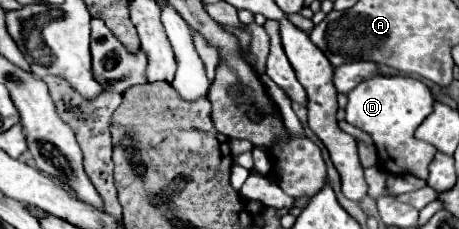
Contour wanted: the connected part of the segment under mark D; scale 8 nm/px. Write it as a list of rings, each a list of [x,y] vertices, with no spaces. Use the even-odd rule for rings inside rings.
[[[374,76],[360,82],[348,92],[346,122],[368,132],[378,150],[378,166],[390,174],[412,174],[416,178],[428,178],[428,164],[432,162],[436,148],[420,142],[414,136],[416,126],[432,112],[434,96],[426,82],[412,76]]]

